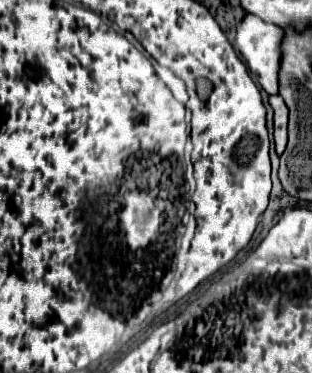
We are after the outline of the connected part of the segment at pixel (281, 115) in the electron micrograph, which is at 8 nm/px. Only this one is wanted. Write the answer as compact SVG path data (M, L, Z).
M272 95L270 105L274 109L274 145L276 153L282 155L288 143L288 107L280 99L280 95Z

